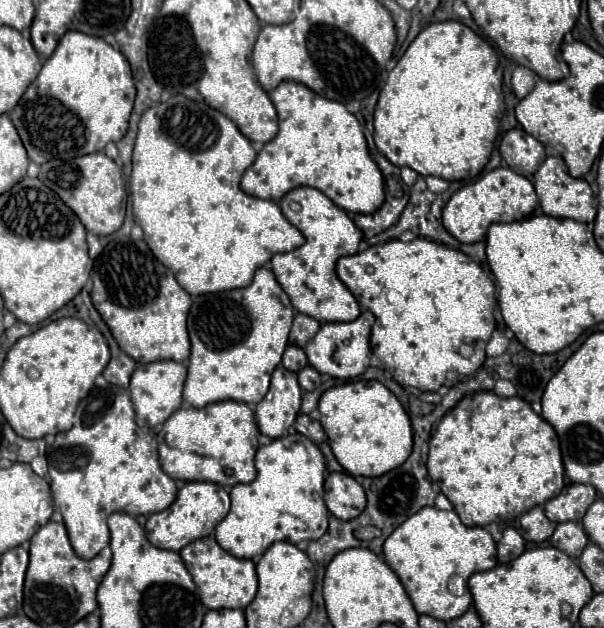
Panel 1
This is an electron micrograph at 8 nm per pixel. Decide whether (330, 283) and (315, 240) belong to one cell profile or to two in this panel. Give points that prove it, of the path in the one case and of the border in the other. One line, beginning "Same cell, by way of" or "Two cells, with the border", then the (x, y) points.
Same cell, by way of (329, 249)

